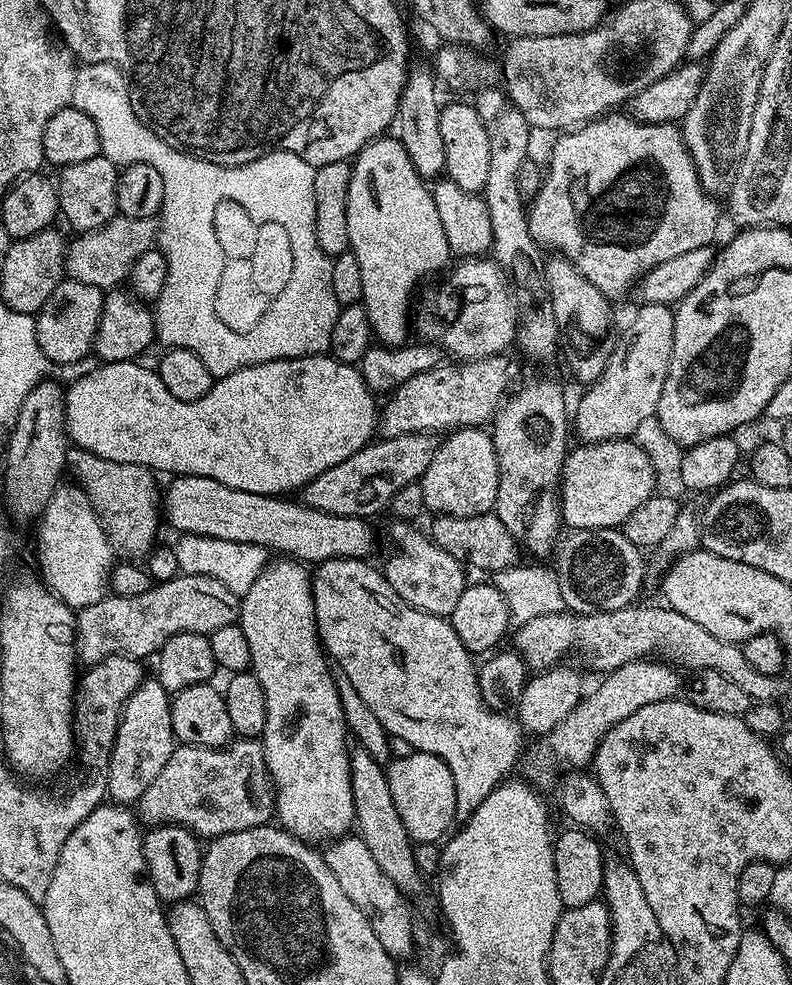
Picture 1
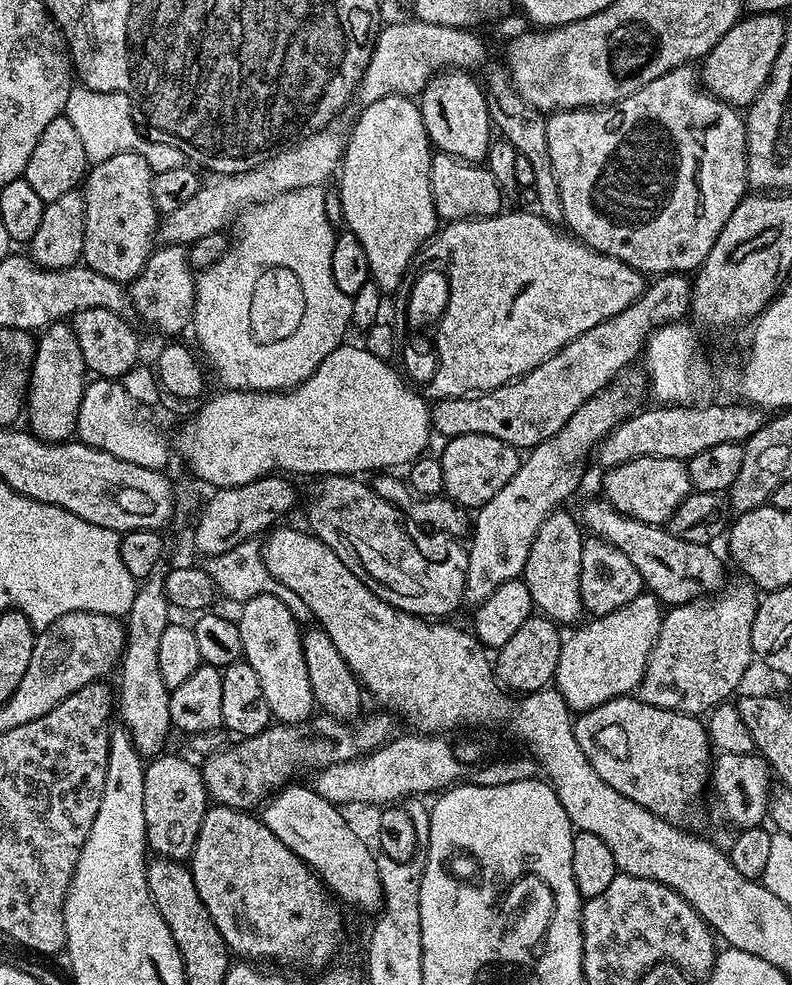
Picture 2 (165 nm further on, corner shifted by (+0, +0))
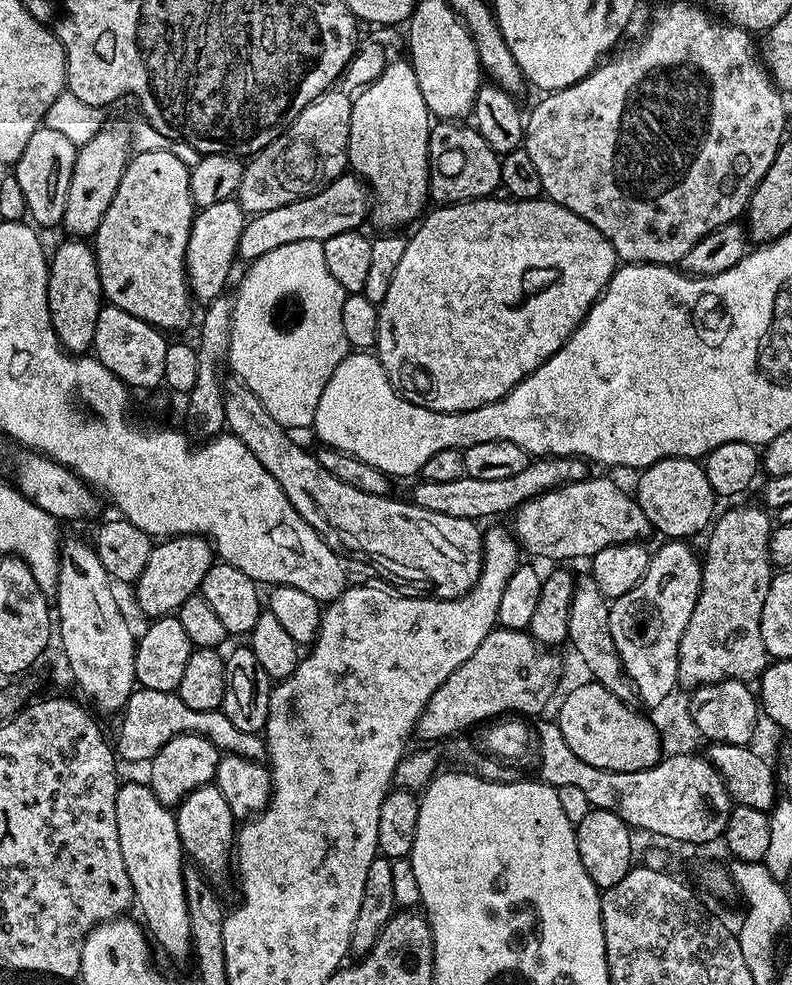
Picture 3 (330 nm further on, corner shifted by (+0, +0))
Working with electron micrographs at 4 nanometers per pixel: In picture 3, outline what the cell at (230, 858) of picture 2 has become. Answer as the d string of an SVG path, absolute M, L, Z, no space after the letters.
M215 783L198 786L175 805L174 815L185 857L212 878L222 875L227 868L229 871L230 857L234 852L234 817L230 806L226 806L226 798L222 798L222 790L218 790Z

